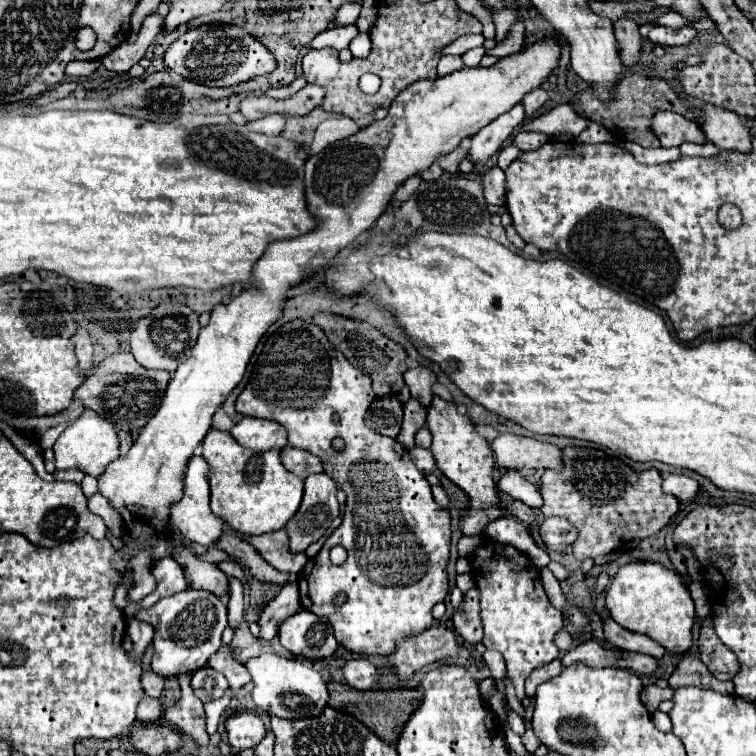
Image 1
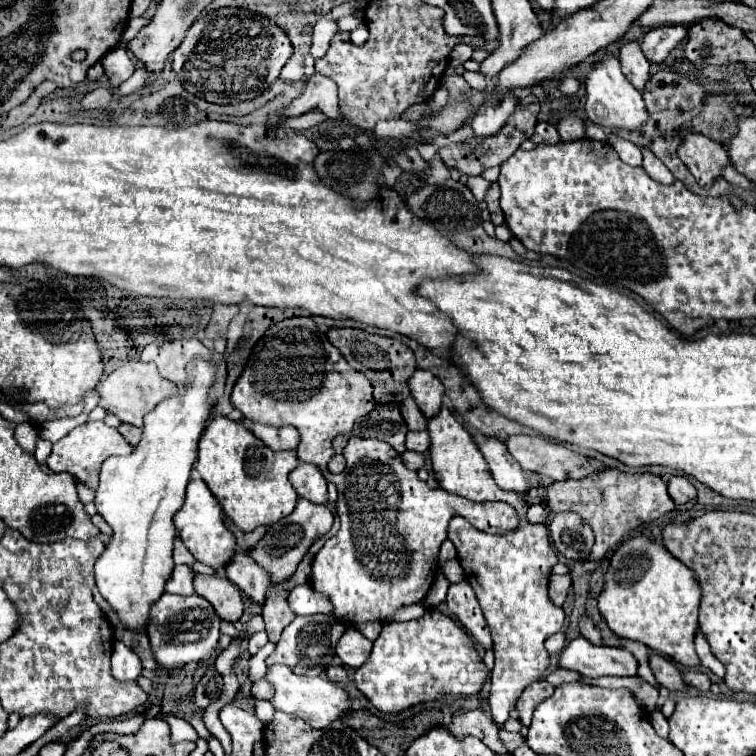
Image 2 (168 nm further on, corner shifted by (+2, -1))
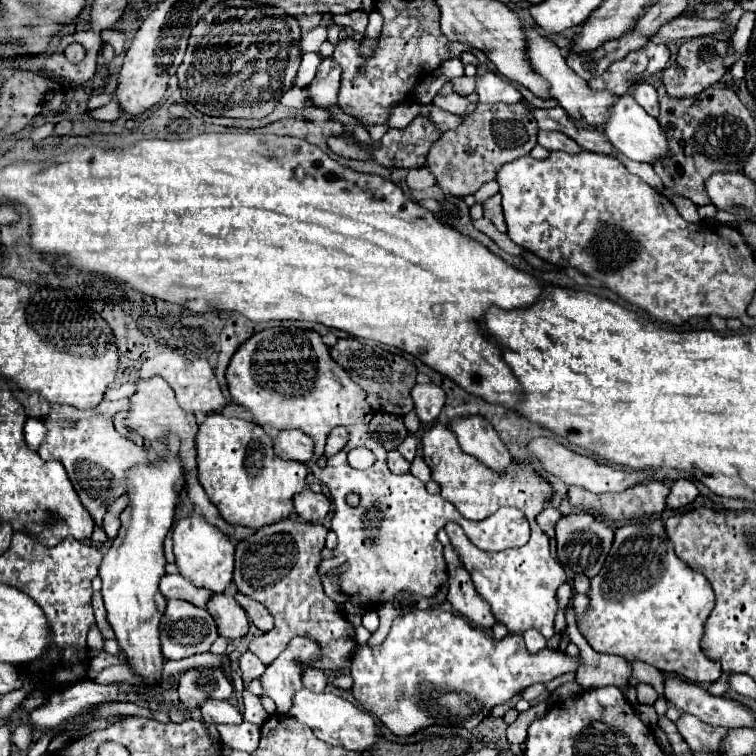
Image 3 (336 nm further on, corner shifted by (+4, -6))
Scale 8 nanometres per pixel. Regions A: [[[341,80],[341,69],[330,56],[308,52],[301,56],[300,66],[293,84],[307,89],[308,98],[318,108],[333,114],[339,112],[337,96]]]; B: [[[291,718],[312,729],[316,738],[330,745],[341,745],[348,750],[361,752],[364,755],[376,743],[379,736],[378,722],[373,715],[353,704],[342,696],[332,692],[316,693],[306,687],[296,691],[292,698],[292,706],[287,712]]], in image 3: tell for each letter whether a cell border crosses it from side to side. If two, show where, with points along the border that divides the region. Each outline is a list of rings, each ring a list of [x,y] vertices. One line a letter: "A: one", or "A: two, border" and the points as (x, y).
A: two, border (324, 56), (317, 66), (317, 70), (307, 89)
B: one

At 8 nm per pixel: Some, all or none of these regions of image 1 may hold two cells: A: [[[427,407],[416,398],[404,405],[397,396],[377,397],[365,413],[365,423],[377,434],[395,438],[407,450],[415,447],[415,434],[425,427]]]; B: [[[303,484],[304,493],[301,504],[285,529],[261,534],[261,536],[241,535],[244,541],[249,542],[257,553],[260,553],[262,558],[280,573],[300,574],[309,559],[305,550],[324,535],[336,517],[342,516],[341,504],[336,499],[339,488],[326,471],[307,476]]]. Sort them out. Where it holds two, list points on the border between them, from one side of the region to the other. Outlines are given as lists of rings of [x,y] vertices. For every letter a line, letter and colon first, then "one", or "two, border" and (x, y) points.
A: two, border (403, 405), (401, 425), (395, 439)
B: two, border (285, 529), (288, 536), (288, 546), (293, 551), (304, 551)

